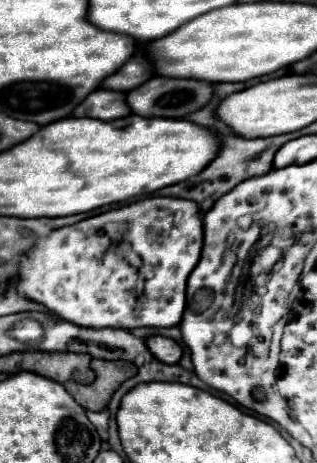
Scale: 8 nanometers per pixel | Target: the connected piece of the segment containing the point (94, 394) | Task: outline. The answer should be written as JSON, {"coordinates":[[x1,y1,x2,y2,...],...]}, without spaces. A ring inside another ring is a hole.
{"coordinates":[[91,360,91,368,95,370,97,378,93,384,79,384,75,380,65,382,63,386,71,396,75,396,77,404,81,404,85,410,105,410,113,392,131,376,137,374,137,366,131,362,111,362,111,360]]}

